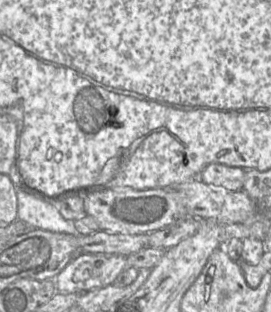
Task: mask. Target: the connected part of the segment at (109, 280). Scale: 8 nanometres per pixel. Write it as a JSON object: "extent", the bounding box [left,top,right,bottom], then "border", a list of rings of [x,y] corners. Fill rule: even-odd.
{"extent":[54,255,127,293],"border":[[[77,255],[54,278],[57,293],[84,293],[103,288],[113,284],[126,268],[127,258],[123,255]]]}

